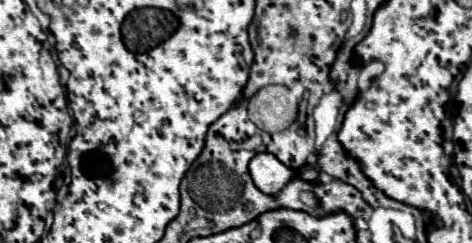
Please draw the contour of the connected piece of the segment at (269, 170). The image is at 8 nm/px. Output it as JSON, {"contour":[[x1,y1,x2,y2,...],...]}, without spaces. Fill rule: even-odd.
{"contour":[[269,152,255,154,249,162,249,174,255,182,255,186,269,196,275,196,281,192,281,176,283,176,283,164]]}

